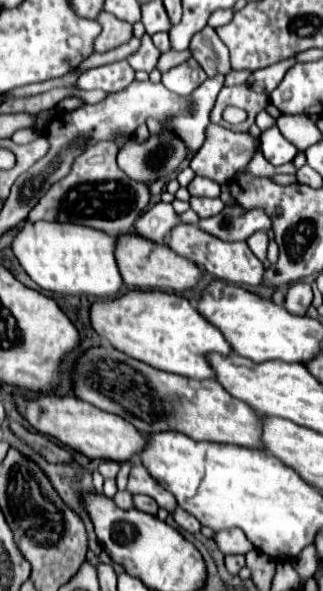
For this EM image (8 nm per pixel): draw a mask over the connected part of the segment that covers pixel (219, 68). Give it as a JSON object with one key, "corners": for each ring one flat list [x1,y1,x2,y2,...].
{"corners":[[210,26,200,30,192,38,190,50,192,50,192,56,202,66,202,70,206,72,208,78,212,78,216,74,226,76,232,70,228,48,224,46,224,42,218,38,214,28,210,28]]}

